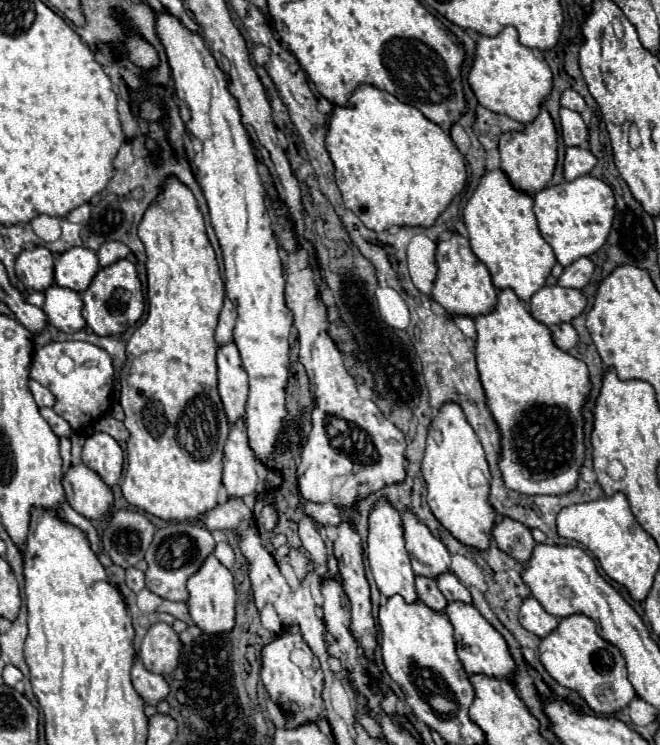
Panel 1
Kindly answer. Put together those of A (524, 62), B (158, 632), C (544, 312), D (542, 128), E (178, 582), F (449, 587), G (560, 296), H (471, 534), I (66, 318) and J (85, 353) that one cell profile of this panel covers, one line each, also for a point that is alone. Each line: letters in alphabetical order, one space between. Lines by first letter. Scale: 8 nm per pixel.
A
B
C G
D
E
F
H
I
J

